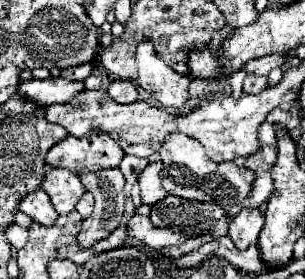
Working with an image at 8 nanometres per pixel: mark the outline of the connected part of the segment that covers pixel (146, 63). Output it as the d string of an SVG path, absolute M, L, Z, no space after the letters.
M143 42L137 48L137 66L139 66L139 86L147 90L157 102L161 102L167 108L181 108L187 102L187 84L191 82L189 76L179 76L173 68L169 68L159 56L155 56L155 50L151 48L151 42Z

